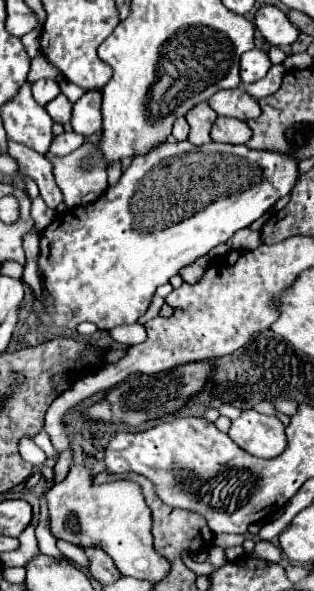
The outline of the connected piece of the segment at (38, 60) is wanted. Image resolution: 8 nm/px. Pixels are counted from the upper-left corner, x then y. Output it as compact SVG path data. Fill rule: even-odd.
M35 56L33 60L31 60L31 70L29 70L29 76L27 76L27 80L29 80L29 84L33 84L33 82L37 82L39 78L45 78L45 76L49 76L49 78L53 78L55 82L61 82L63 80L63 74L45 58L45 56Z

